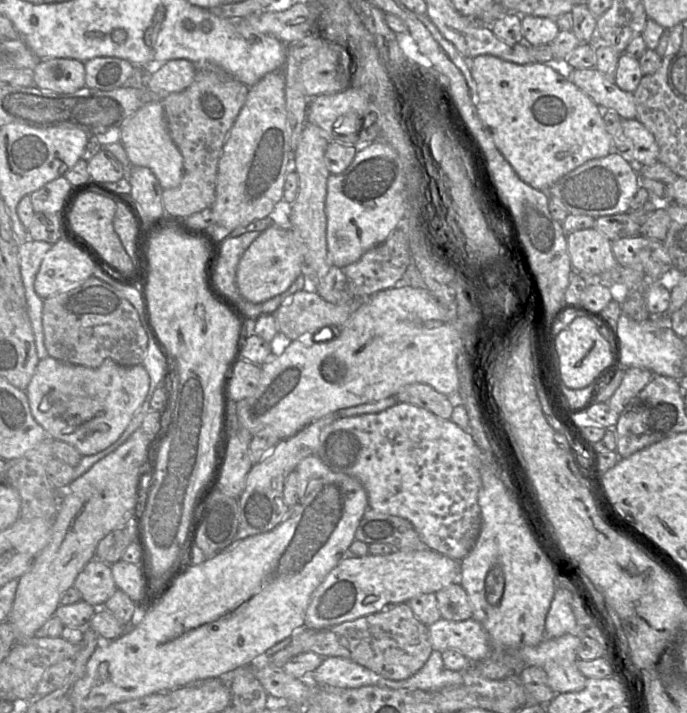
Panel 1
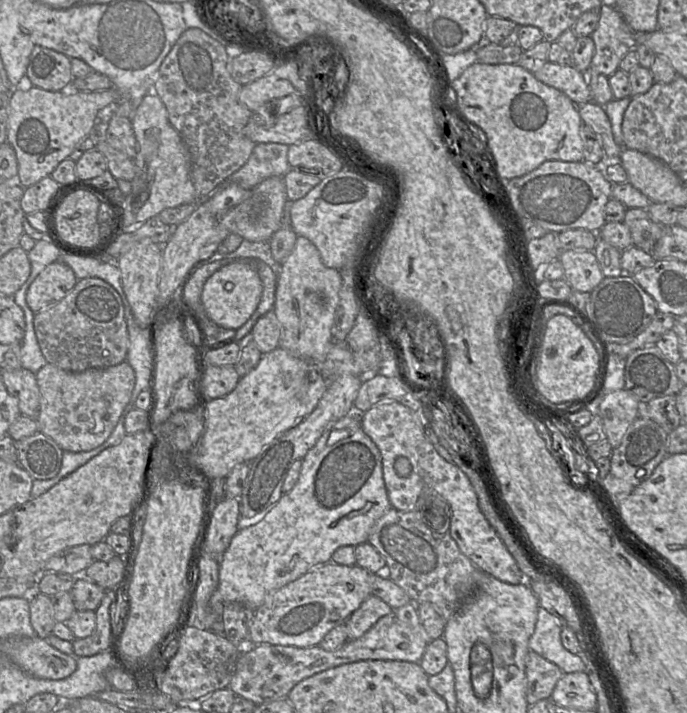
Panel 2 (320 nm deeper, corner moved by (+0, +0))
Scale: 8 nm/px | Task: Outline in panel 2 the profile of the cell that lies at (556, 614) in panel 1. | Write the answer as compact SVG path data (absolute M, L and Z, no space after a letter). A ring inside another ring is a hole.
M538 608L534 632L529 639L529 650L556 664L564 673L584 672L585 663L564 648L559 620L544 608Z

